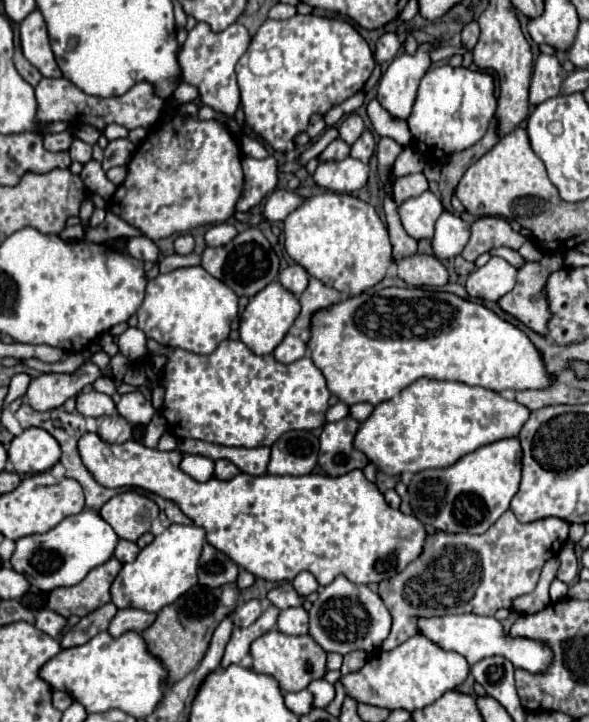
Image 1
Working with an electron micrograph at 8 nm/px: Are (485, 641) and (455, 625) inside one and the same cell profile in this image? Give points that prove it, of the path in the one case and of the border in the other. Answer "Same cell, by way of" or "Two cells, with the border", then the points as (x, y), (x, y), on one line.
Same cell, by way of (470, 634)

